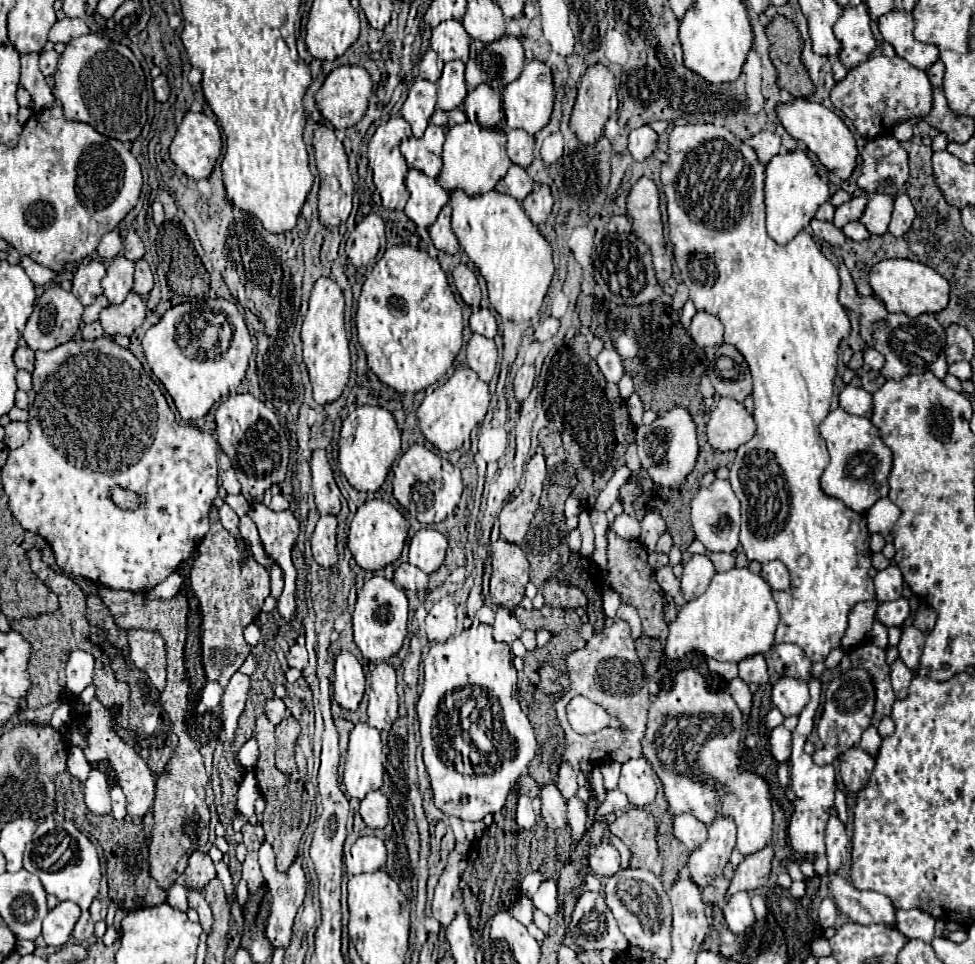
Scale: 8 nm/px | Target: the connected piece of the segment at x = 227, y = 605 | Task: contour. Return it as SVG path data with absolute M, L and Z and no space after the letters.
M211 508L211 528L197 548L197 558L190 571L190 582L201 608L201 648L203 648L203 668L207 680L215 680L221 686L239 670L251 652L251 646L243 638L243 628L251 624L259 606L255 600L265 600L269 596L269 572L257 564L249 552L249 546L239 550L237 542L221 526L217 508Z

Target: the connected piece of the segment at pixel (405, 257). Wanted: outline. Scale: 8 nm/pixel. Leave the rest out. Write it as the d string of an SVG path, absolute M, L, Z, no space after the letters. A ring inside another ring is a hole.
M411 246L387 248L383 258L373 266L373 272L367 276L359 296L355 322L357 340L367 354L369 368L383 384L391 386L397 392L417 392L439 382L453 366L453 360L463 344L461 306L457 304L455 294L449 288L447 274L441 270L439 262L433 260L425 250L417 250Z

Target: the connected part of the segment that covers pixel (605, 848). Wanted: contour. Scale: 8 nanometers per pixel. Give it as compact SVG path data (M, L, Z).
M599 844L589 854L589 868L599 878L609 878L621 870L619 852L609 844Z

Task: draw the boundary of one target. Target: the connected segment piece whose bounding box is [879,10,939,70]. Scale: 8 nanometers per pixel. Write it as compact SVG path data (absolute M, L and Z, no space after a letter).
M891 10L879 18L879 32L887 44L891 44L897 56L905 58L915 68L927 70L939 60L939 52L931 44L917 42L913 38L913 16L909 12Z

